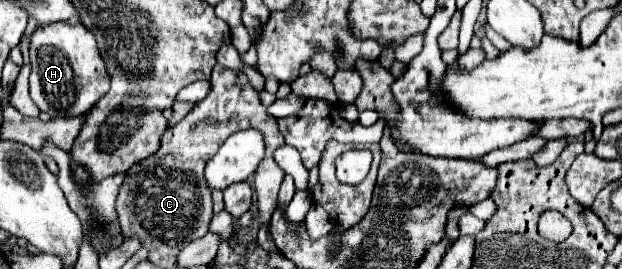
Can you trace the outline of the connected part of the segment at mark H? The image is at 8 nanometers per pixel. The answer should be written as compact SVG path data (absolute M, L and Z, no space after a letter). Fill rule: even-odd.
M47 24L37 26L31 36L31 100L41 112L55 116L79 116L89 112L109 90L109 74L99 56L95 36L83 24Z

